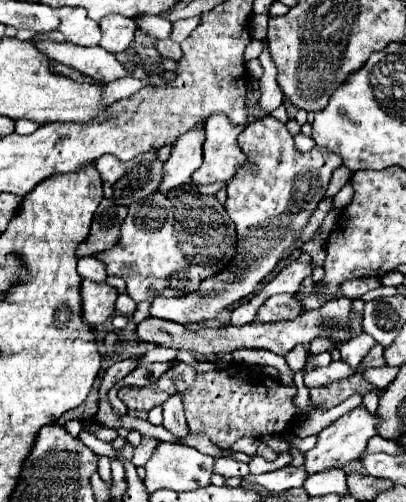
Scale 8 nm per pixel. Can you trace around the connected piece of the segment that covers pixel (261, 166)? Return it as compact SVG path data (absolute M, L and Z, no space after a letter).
M264 116L246 126L238 136L238 146L246 154L246 164L240 166L236 176L226 184L228 200L224 204L238 232L232 262L224 270L202 280L198 292L180 298L154 298L150 316L178 324L196 324L216 318L218 312L250 296L286 252L302 250L302 230L324 198L332 172L342 164L338 154L322 146L314 146L306 154L298 152L292 134L272 116Z

